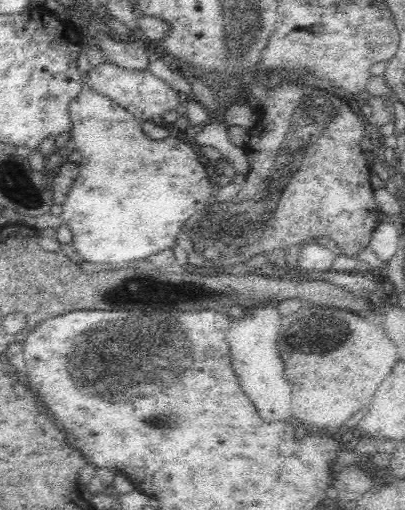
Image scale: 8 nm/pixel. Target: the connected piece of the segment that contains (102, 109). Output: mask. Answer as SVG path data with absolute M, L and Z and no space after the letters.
M87 54L79 58L78 64L78 71L83 75L83 90L75 100L71 100L69 118L73 126L71 140L82 159L78 163L78 177L62 205L63 212L59 217L71 231L73 248L82 260L121 267L131 260L146 260L156 252L172 248L183 223L213 204L215 189L203 168L204 159L194 145L179 140L174 133L159 142L145 138L143 122L115 105L107 96L88 88L87 74L92 67Z

